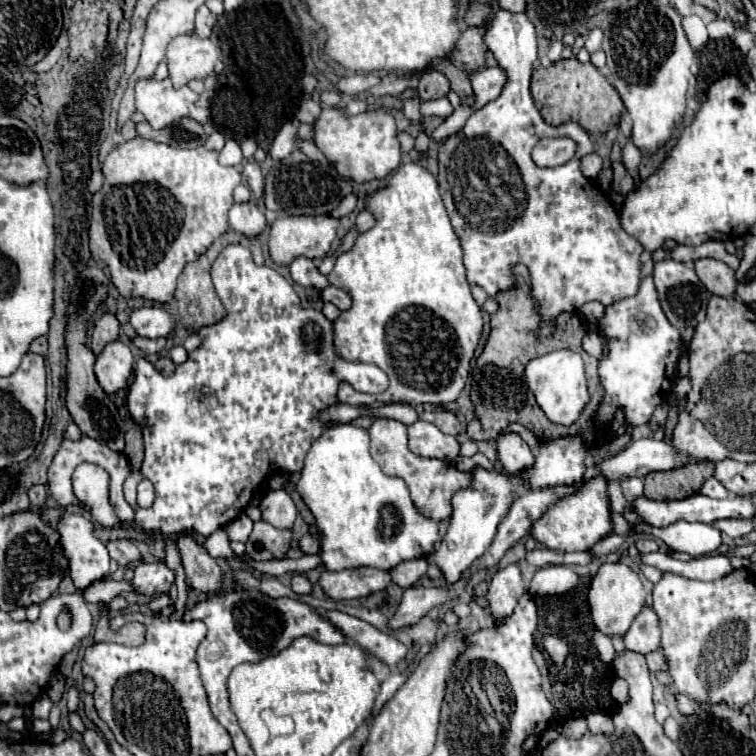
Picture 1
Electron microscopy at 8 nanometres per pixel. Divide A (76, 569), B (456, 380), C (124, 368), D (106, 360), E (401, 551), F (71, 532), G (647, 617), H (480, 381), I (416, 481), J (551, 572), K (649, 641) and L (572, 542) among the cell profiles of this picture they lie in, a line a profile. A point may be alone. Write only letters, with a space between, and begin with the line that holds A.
A F
B
C D
E
G K
H
I
J
L

